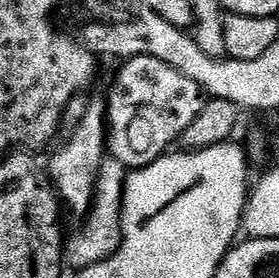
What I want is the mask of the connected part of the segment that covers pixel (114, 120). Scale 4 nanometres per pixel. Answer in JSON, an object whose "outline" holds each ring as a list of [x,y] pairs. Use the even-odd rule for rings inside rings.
{"outline":[[[134,57],[121,67],[123,69],[119,71],[110,91],[110,103],[108,101],[104,107],[108,126],[108,153],[120,163],[124,163],[127,171],[133,171],[148,167],[158,160],[173,146],[170,145],[173,141],[175,144],[184,135],[184,131],[188,131],[192,119],[200,115],[204,94],[199,85],[192,83],[192,79],[180,75],[180,71],[155,57]]]}

